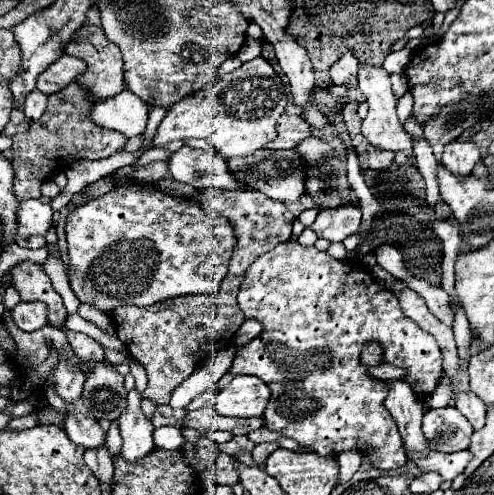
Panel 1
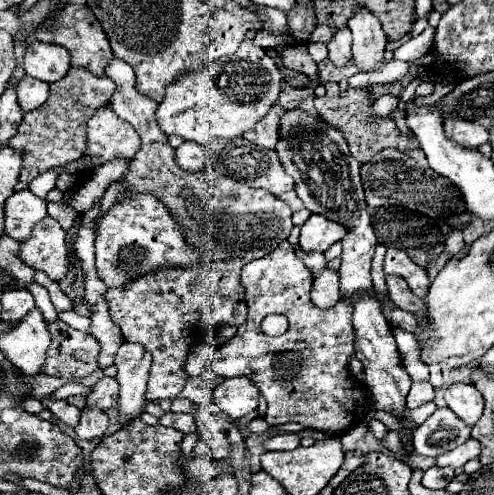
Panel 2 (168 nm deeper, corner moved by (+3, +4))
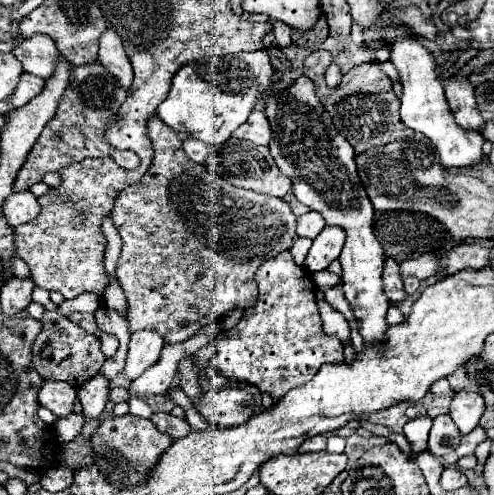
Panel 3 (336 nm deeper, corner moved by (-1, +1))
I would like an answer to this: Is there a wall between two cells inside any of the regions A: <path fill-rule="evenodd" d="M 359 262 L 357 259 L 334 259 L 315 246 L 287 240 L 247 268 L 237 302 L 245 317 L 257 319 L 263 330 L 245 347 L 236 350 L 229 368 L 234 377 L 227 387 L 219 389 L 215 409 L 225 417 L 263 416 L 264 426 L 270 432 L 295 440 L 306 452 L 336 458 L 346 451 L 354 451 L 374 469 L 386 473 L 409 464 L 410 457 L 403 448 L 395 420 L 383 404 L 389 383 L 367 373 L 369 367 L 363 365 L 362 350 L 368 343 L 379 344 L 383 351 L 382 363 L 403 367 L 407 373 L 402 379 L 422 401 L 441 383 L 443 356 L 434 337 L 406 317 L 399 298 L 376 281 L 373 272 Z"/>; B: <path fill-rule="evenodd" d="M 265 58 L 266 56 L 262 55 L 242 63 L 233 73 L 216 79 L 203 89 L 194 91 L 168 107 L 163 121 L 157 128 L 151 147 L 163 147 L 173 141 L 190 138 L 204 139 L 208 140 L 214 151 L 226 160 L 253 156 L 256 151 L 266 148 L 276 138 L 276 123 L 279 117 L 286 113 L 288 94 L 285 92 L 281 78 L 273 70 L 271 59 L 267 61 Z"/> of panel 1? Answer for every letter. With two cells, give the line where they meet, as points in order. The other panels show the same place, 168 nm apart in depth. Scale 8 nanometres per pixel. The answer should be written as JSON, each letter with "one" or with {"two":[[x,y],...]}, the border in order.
{"A":{"two":[[234,376],[242,373],[250,374],[257,376],[266,384],[270,397],[262,415]]},"B":"one"}

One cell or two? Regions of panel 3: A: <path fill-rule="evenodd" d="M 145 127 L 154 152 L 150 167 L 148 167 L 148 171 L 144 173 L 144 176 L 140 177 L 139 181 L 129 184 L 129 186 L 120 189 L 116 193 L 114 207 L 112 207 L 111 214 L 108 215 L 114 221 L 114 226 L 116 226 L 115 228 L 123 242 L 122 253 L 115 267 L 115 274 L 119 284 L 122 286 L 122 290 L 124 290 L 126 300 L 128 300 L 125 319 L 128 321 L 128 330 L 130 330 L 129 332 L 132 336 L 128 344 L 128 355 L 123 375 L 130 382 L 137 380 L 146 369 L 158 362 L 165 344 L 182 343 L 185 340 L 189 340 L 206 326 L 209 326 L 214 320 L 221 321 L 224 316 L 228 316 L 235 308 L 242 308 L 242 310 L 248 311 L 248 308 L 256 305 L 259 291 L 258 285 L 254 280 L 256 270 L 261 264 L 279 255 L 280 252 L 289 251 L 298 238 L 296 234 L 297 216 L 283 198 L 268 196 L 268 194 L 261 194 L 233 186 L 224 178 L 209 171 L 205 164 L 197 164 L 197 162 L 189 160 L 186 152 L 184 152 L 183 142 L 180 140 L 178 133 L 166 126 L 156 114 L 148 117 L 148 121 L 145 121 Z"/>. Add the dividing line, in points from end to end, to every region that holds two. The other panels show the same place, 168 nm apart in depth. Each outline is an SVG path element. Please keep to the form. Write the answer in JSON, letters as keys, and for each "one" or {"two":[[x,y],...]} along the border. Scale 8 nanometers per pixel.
{"A":{"two":[[132,335],[136,331],[146,328],[152,329],[165,343]]}}

